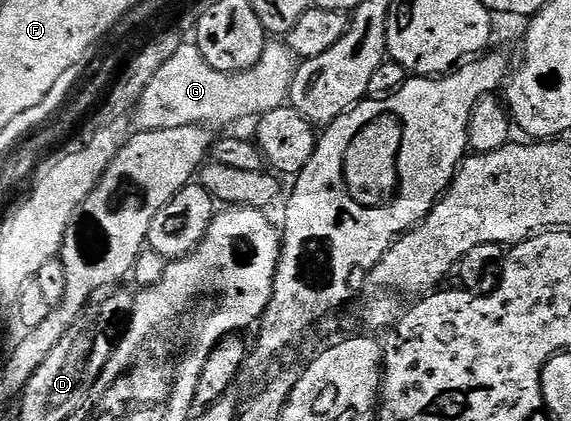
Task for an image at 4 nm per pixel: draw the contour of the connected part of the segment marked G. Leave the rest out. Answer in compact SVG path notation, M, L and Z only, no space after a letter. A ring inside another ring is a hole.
M182 43L158 75L150 79L146 91L142 91L140 102L134 110L137 130L169 129L187 125L232 125L235 121L255 118L261 113L274 111L289 100L292 80L298 68L297 58L292 56L287 44L265 44L262 59L254 67L241 73L214 71L198 51L195 43Z

